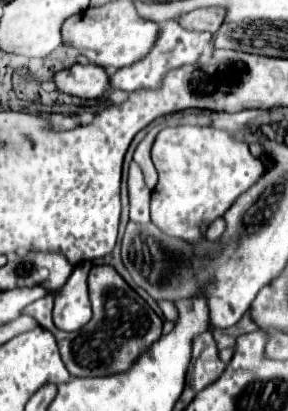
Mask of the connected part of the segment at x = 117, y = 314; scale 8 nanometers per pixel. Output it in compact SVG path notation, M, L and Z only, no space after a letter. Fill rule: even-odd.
M93 266L89 272L89 300L93 306L93 318L77 332L63 332L51 320L53 296L39 298L29 304L23 312L33 316L43 328L53 332L59 344L61 358L71 372L71 376L111 376L125 372L133 360L139 358L159 336L161 318L151 310L151 306L115 272L113 266Z

